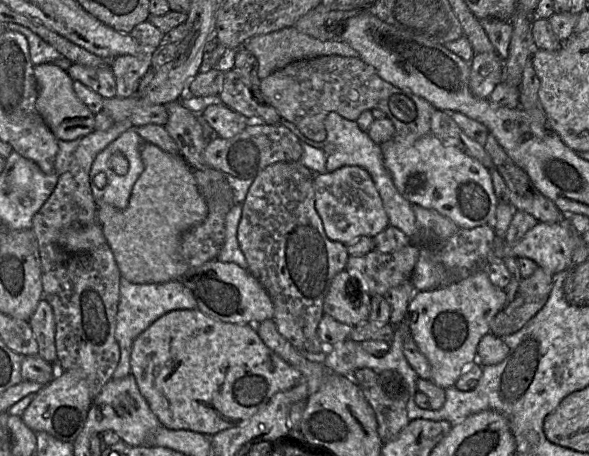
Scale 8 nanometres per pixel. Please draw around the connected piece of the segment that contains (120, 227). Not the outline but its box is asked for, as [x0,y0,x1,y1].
[97,142,207,284]

